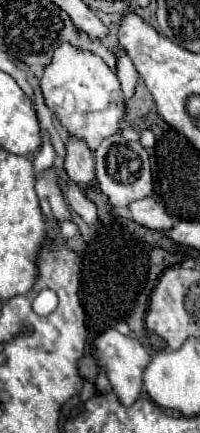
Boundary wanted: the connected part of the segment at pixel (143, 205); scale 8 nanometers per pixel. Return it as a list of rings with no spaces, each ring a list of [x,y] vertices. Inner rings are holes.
[[[141,198],[135,200],[135,204],[129,206],[133,220],[149,230],[159,230],[159,232],[169,232],[173,228],[173,220],[169,214],[153,200],[153,198]]]

